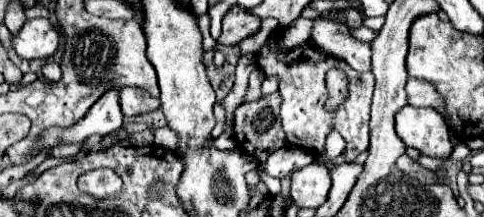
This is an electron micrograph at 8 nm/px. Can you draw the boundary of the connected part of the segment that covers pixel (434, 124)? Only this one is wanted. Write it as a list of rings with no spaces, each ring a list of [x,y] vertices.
[[[402,107],[396,113],[396,133],[408,147],[418,149],[422,155],[446,159],[452,153],[448,125],[432,107]]]

